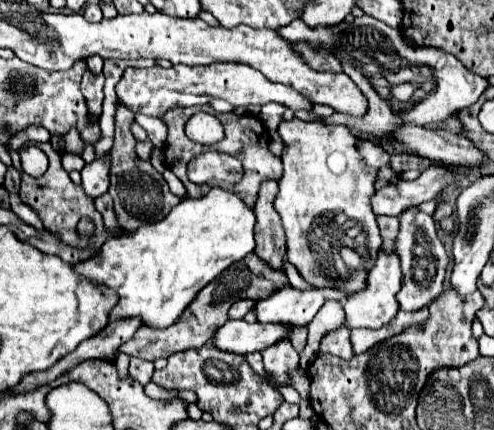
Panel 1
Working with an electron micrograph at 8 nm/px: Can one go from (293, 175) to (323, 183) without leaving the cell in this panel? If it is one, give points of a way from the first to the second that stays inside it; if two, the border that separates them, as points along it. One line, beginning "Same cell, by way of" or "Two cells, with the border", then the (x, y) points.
Same cell, by way of (308, 181)

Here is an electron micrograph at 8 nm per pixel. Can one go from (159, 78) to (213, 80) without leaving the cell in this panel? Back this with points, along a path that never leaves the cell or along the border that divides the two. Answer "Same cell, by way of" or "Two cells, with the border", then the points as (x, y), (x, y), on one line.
Same cell, by way of (184, 83), (195, 78)

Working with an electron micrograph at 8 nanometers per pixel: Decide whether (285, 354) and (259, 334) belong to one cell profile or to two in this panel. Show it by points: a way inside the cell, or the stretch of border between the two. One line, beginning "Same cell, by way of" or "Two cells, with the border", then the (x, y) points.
Two cells, with the border (261, 352), (263, 351), (263, 349), (273, 346), (273, 343), (278, 343), (280, 340), (289, 338)

